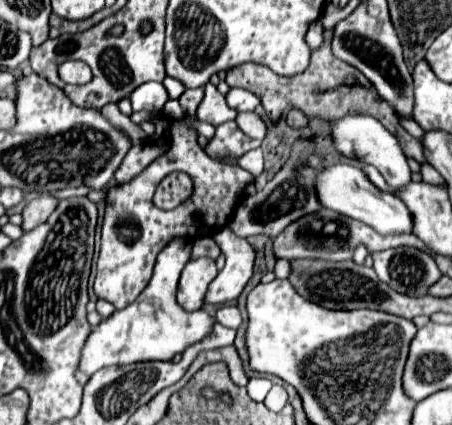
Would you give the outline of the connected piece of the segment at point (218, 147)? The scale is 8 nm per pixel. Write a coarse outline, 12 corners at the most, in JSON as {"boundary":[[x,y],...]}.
{"boundary":[[237,124],[217,126],[205,152],[217,162],[239,160],[259,148],[259,140],[245,136]]}

